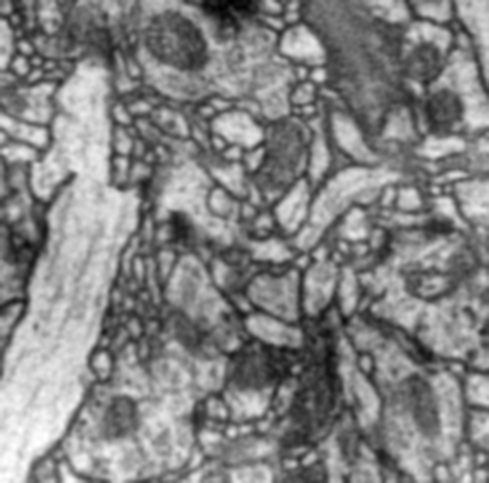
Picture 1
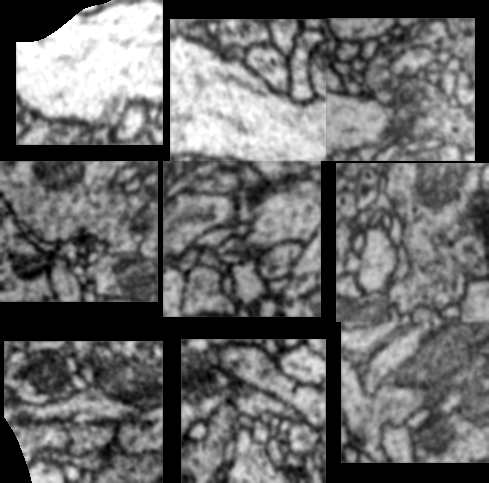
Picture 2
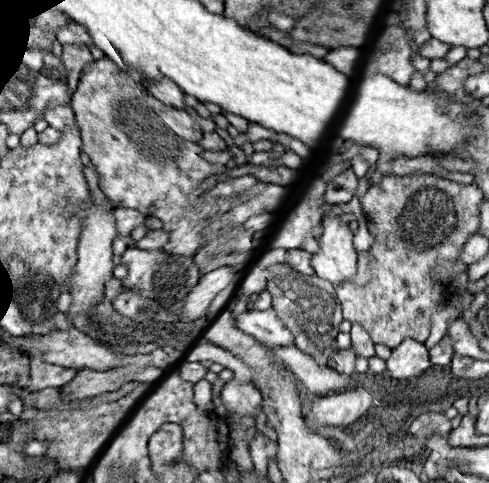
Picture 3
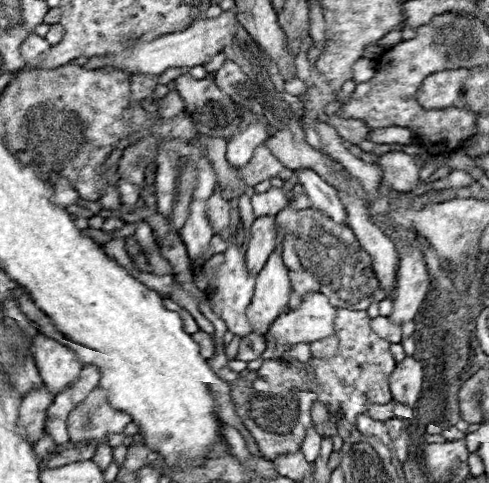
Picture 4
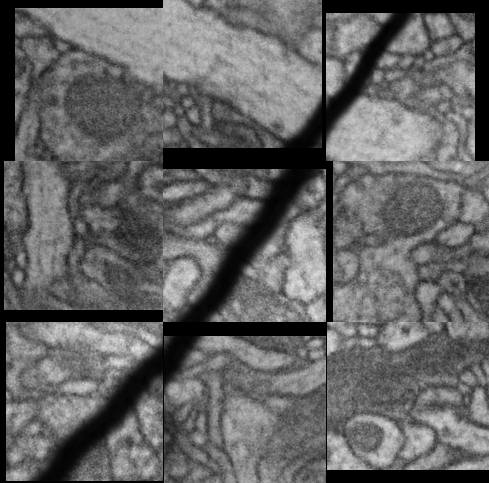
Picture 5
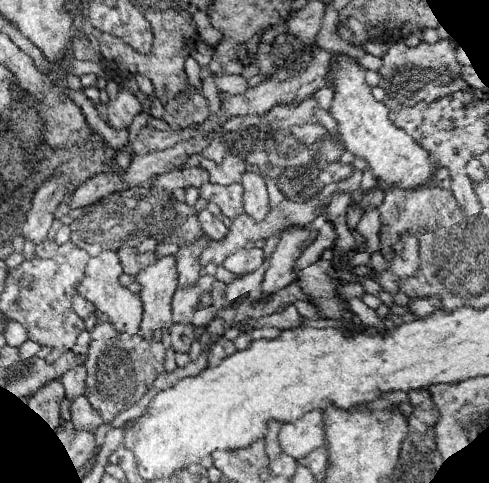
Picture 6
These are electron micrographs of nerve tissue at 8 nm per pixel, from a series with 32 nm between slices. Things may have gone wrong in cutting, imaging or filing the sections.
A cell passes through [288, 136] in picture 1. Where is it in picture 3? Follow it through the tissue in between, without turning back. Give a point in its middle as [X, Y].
[307, 301]

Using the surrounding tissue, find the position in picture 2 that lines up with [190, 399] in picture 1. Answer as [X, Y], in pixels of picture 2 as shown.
[96, 229]

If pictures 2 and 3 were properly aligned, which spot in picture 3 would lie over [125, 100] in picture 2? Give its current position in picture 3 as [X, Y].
[156, 68]

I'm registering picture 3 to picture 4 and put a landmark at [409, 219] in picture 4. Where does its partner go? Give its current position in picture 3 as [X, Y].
[289, 410]

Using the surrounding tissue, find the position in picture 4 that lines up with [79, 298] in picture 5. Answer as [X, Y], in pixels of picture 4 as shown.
[252, 52]

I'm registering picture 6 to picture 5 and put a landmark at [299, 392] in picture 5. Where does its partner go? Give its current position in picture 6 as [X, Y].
[44, 186]

